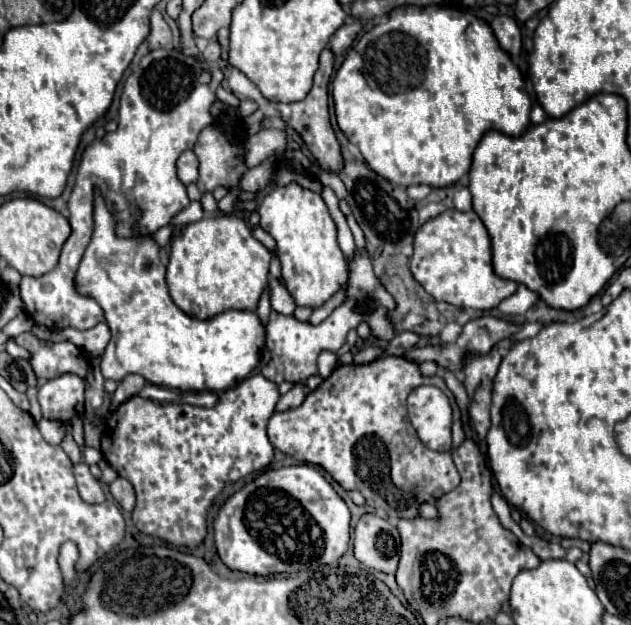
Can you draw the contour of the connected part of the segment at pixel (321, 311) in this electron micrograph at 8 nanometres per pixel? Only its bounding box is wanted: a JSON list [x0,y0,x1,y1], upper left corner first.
[308,285,348,325]

